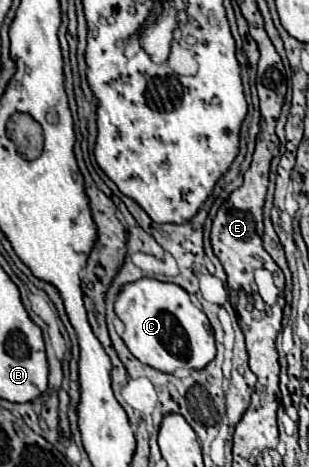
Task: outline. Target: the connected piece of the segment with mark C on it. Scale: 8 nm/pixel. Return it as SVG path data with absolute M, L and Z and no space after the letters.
M148 277L126 283L116 297L114 311L124 323L122 341L130 353L158 371L174 373L176 369L202 369L216 355L214 331L208 317L194 307L190 295L180 285Z

